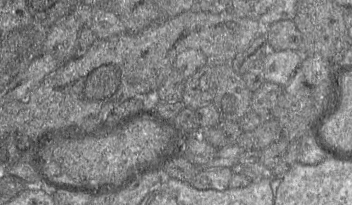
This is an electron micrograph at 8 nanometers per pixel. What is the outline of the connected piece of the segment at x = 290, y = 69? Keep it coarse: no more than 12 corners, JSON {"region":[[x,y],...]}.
{"region":[[269,50],[265,81],[284,87],[303,52]]}

